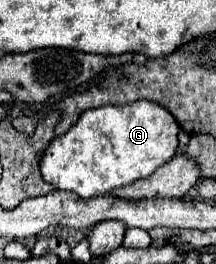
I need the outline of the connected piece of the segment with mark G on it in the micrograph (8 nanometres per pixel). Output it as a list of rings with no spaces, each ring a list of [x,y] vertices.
[[[136,100],[126,106],[100,106],[88,112],[82,112],[78,122],[62,136],[56,136],[50,146],[46,148],[46,154],[40,164],[40,172],[48,184],[52,184],[56,190],[68,190],[82,198],[94,198],[104,196],[112,188],[126,186],[138,178],[150,176],[156,168],[172,160],[172,156],[178,152],[178,122],[168,112],[168,108],[160,106],[158,102],[148,100]]]

